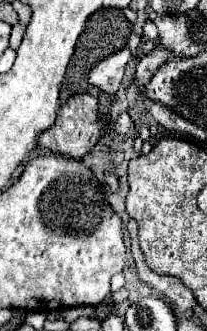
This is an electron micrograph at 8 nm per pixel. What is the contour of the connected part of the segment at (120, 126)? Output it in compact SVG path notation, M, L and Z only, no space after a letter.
M120 113L120 117L114 121L114 133L126 135L130 127L132 127L132 117L128 113Z

